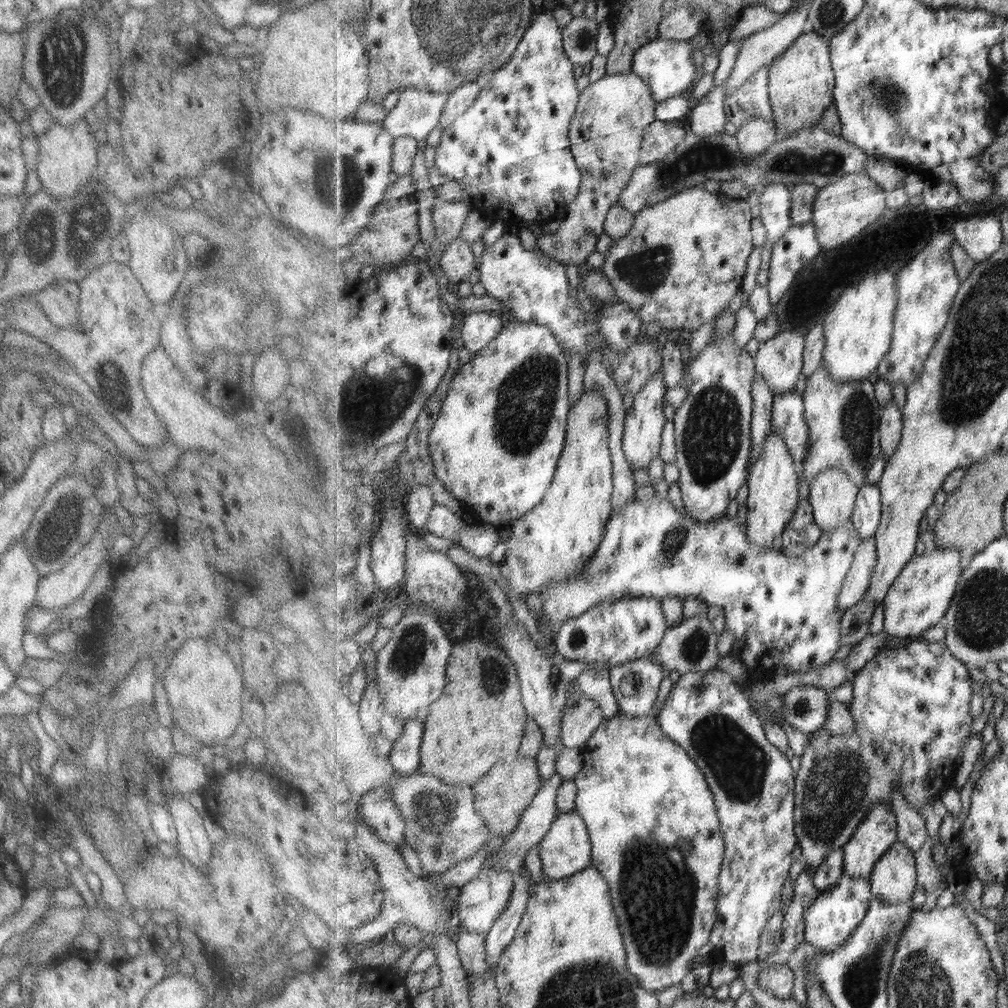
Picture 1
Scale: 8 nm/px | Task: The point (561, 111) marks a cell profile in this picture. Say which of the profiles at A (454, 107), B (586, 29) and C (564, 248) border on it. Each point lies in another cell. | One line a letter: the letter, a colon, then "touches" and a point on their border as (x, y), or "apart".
A: touches (466, 110)
B: touches (564, 50)
C: touches (574, 157)

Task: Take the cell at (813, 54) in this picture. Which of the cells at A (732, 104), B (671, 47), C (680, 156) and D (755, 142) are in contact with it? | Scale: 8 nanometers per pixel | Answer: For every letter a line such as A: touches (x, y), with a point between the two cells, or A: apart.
A: touches (769, 93)
B: apart
C: touches (797, 130)
D: touches (775, 129)

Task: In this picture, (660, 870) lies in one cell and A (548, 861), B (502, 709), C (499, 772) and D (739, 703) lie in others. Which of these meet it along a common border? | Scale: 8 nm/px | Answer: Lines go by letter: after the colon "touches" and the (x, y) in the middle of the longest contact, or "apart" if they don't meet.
A: touches (589, 834)
B: apart
C: apart
D: touches (716, 813)

